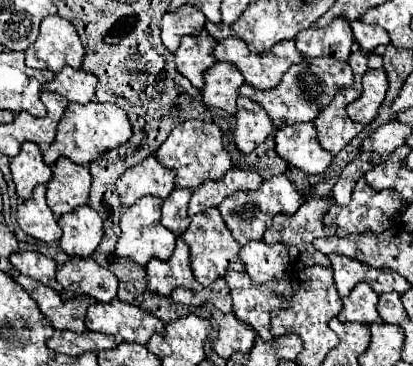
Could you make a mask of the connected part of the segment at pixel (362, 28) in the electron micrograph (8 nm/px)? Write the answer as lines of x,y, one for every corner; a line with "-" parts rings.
353,21
351,29
355,33
355,39
359,41
359,45
363,47
363,51
373,51
377,45
387,45
389,37
387,31
383,27
375,27
375,25
367,25
363,21

